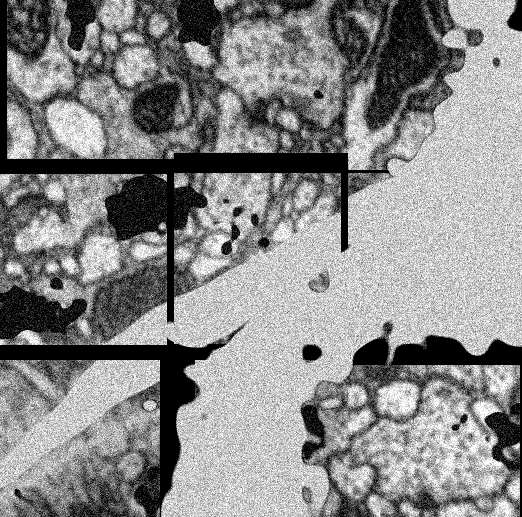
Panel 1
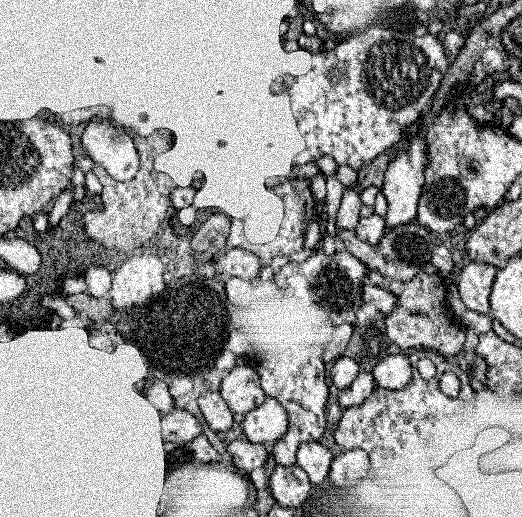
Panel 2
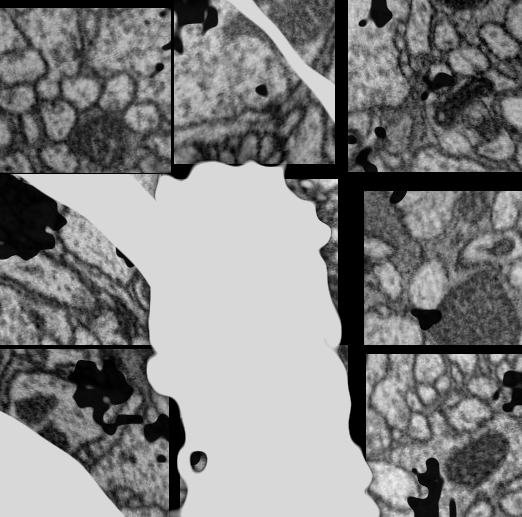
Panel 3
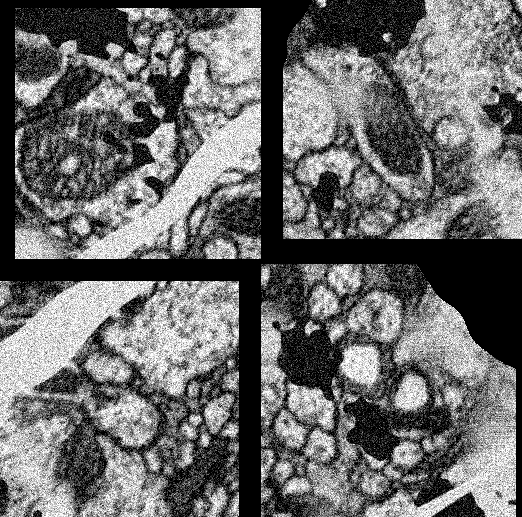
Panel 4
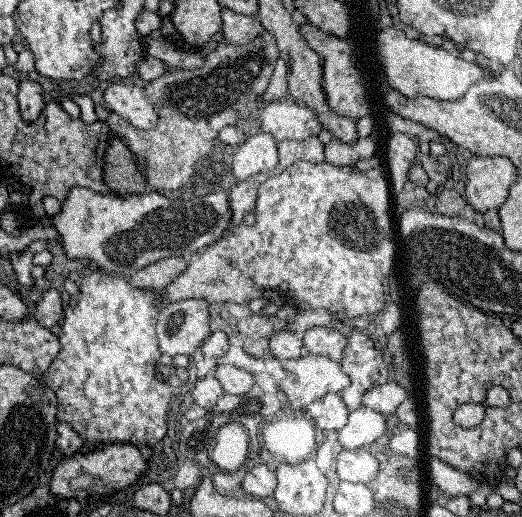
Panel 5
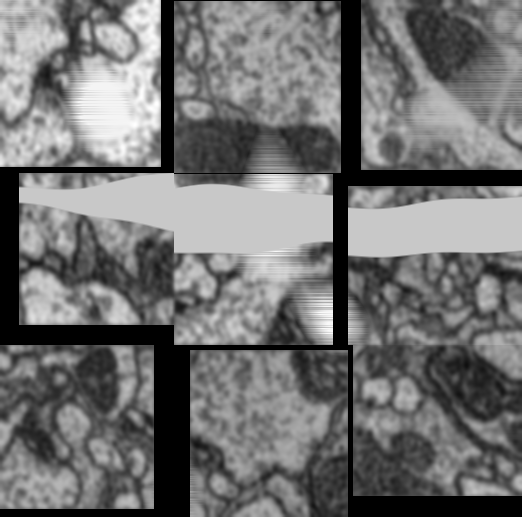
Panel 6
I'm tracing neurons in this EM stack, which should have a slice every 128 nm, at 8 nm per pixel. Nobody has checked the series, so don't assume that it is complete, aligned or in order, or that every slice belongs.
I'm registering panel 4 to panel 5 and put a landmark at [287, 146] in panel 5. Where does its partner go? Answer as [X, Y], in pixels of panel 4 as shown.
[218, 102]

